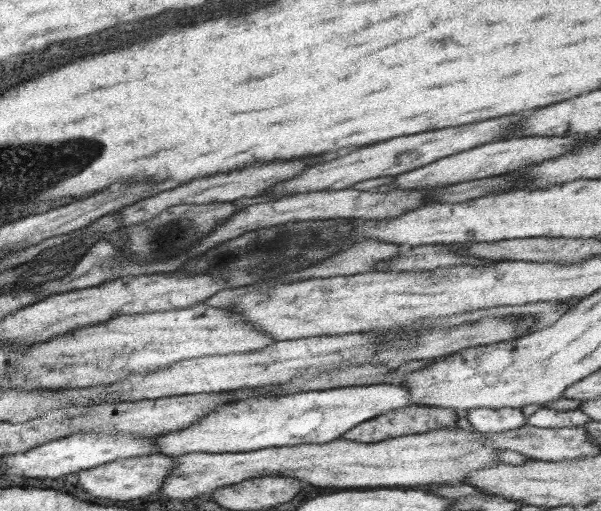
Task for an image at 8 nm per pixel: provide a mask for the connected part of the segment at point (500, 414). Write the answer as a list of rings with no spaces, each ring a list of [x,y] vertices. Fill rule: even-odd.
[[[471,408],[467,412],[467,420],[479,434],[501,434],[526,426],[520,408]]]

